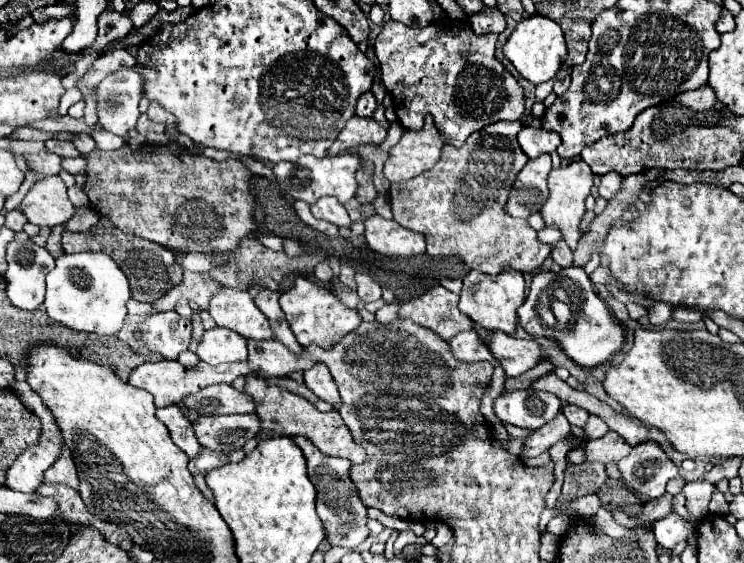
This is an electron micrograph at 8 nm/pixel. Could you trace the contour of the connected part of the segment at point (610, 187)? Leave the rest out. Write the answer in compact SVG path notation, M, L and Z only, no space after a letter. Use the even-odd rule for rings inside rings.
M604 174L604 176L602 176L602 182L600 182L600 186L598 186L600 198L612 200L612 198L618 194L620 184L622 184L620 176L616 176L616 174Z

